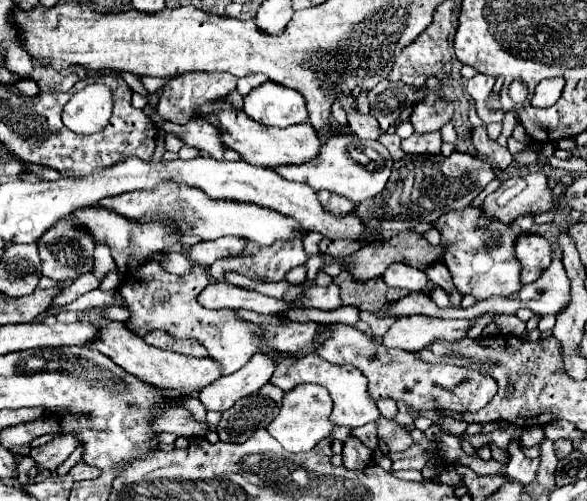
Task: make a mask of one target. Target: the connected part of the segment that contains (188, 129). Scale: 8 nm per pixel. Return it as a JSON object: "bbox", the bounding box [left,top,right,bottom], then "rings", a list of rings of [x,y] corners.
{"bbox":[163,118,225,160],"rings":[[[193,118],[191,122],[179,126],[173,122],[167,122],[163,126],[165,132],[173,132],[175,136],[179,136],[185,144],[195,146],[199,150],[209,152],[211,158],[223,160],[225,154],[225,144],[223,144],[223,132],[219,132],[211,122],[203,120],[203,118]]]}

